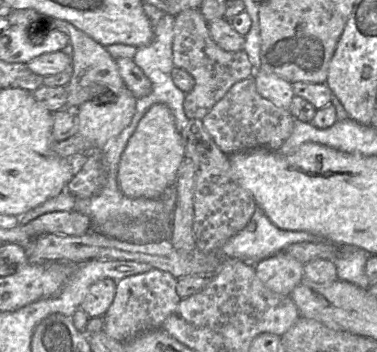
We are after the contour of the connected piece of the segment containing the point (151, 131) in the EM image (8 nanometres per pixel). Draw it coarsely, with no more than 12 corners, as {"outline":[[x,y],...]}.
{"outline":[[153,104],[123,151],[119,189],[158,199],[175,186],[183,140]]}

